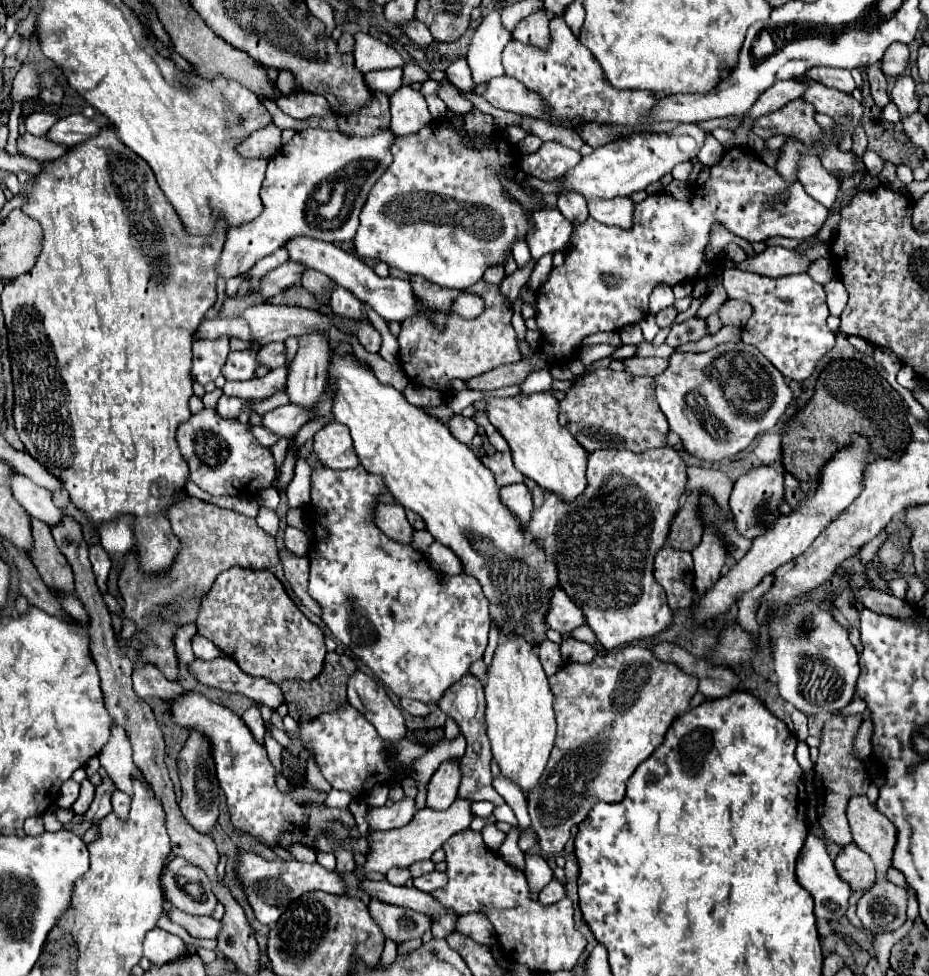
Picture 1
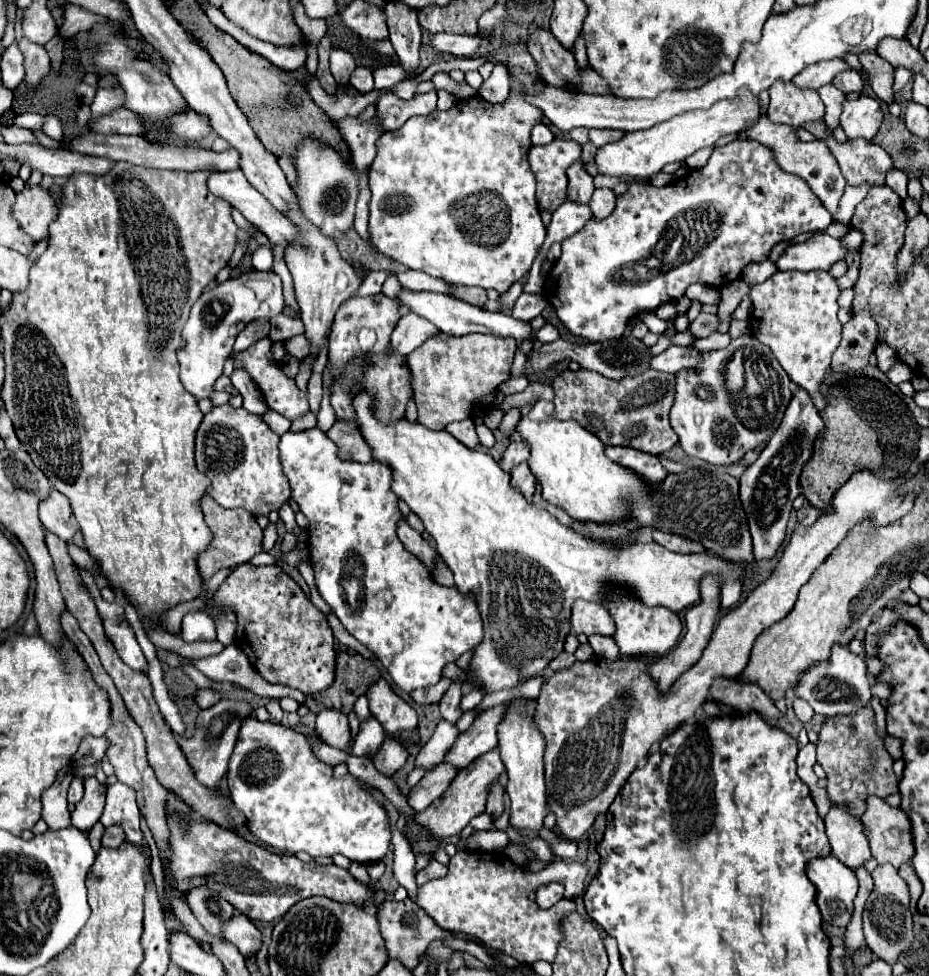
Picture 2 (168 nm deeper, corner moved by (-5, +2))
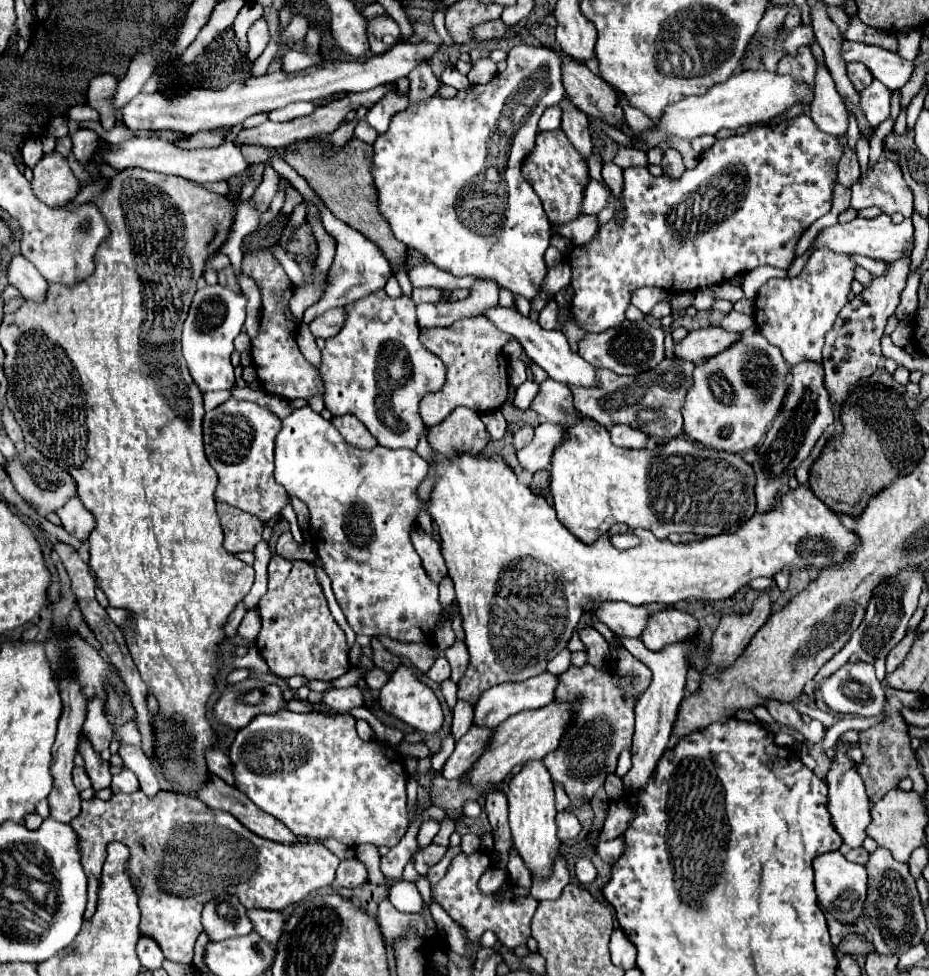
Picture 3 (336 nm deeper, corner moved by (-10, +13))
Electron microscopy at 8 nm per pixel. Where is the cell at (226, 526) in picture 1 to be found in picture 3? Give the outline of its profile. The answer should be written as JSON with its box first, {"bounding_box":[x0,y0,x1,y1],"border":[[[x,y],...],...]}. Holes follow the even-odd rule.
{"bounding_box":[216,501,264,555],"border":[[[216,501],[216,511],[224,529],[224,549],[232,555],[240,551],[254,551],[256,543],[262,539],[264,523],[256,515],[224,505],[222,501]]]}

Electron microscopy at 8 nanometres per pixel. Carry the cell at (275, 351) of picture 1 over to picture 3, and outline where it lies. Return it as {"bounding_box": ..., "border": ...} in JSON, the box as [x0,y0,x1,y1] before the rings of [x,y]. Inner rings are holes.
{"bounding_box":[308,307,344,339],"border":[[[338,307],[338,309],[330,309],[330,311],[318,315],[308,327],[310,327],[314,337],[328,339],[328,337],[334,337],[340,331],[342,319],[344,319],[344,309]]]}

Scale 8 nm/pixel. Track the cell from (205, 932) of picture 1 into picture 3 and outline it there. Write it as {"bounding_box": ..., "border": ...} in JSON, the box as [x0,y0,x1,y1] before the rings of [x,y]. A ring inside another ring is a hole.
{"bounding_box":[248,909,286,943],"border":[[[252,909],[248,911],[248,919],[254,925],[254,931],[268,943],[276,943],[282,931],[286,917],[280,911],[266,911],[266,909]]]}

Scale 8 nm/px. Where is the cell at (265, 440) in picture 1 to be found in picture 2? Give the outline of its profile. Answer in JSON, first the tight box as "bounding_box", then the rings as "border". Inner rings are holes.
{"bounding_box":[281,428,483,692],"border":[[[311,428],[311,430],[303,430],[303,432],[285,432],[281,436],[281,468],[283,468],[283,476],[287,476],[289,486],[291,486],[291,498],[299,504],[299,510],[307,516],[309,520],[309,562],[315,570],[315,580],[317,580],[317,588],[323,596],[323,600],[331,606],[331,610],[335,612],[335,616],[339,616],[341,624],[345,626],[347,632],[351,632],[351,636],[355,636],[361,644],[365,644],[369,650],[375,652],[375,656],[383,662],[383,666],[391,672],[391,678],[405,690],[405,692],[413,692],[417,688],[425,688],[431,684],[437,684],[443,672],[443,666],[449,662],[455,662],[463,652],[473,650],[481,640],[483,640],[483,626],[481,626],[481,616],[479,610],[475,606],[475,600],[471,596],[463,596],[457,592],[457,588],[443,588],[437,582],[433,582],[429,570],[411,554],[403,548],[401,540],[397,538],[397,522],[403,518],[399,506],[397,506],[397,496],[391,492],[391,482],[393,482],[393,472],[389,470],[389,466],[371,460],[367,464],[359,464],[359,462],[351,462],[351,460],[341,460],[337,454],[337,446],[327,438],[325,432],[321,432],[319,428]]]}

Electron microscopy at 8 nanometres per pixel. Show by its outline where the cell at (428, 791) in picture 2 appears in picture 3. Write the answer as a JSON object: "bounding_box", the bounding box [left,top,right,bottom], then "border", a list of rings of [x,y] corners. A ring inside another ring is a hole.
{"bounding_box":[442,725,492,779],"border":[[[474,725],[462,739],[458,739],[454,753],[448,757],[448,761],[442,767],[442,775],[446,779],[456,779],[468,767],[472,767],[472,761],[476,761],[476,757],[484,749],[484,741],[488,741],[488,733],[492,733],[492,731],[480,729]]]}

